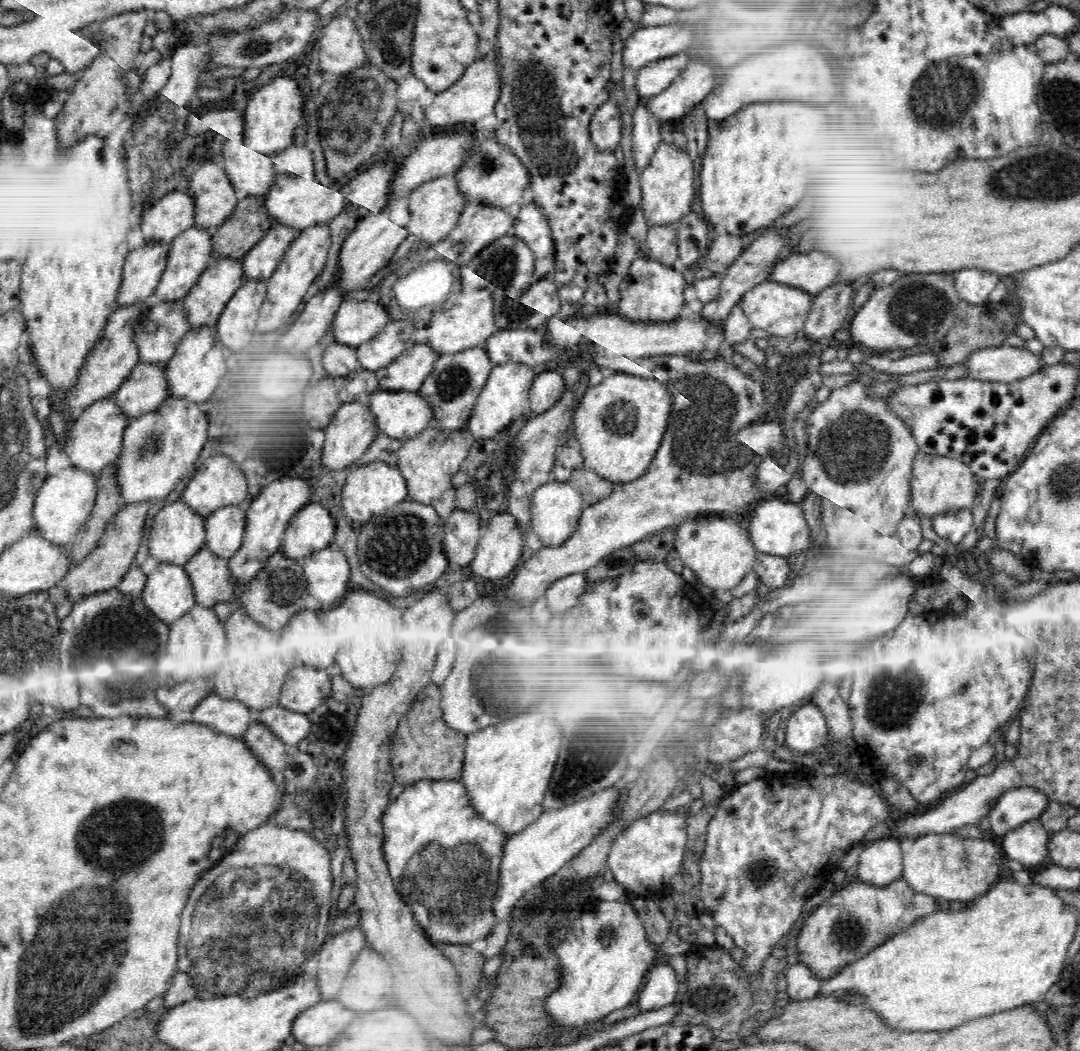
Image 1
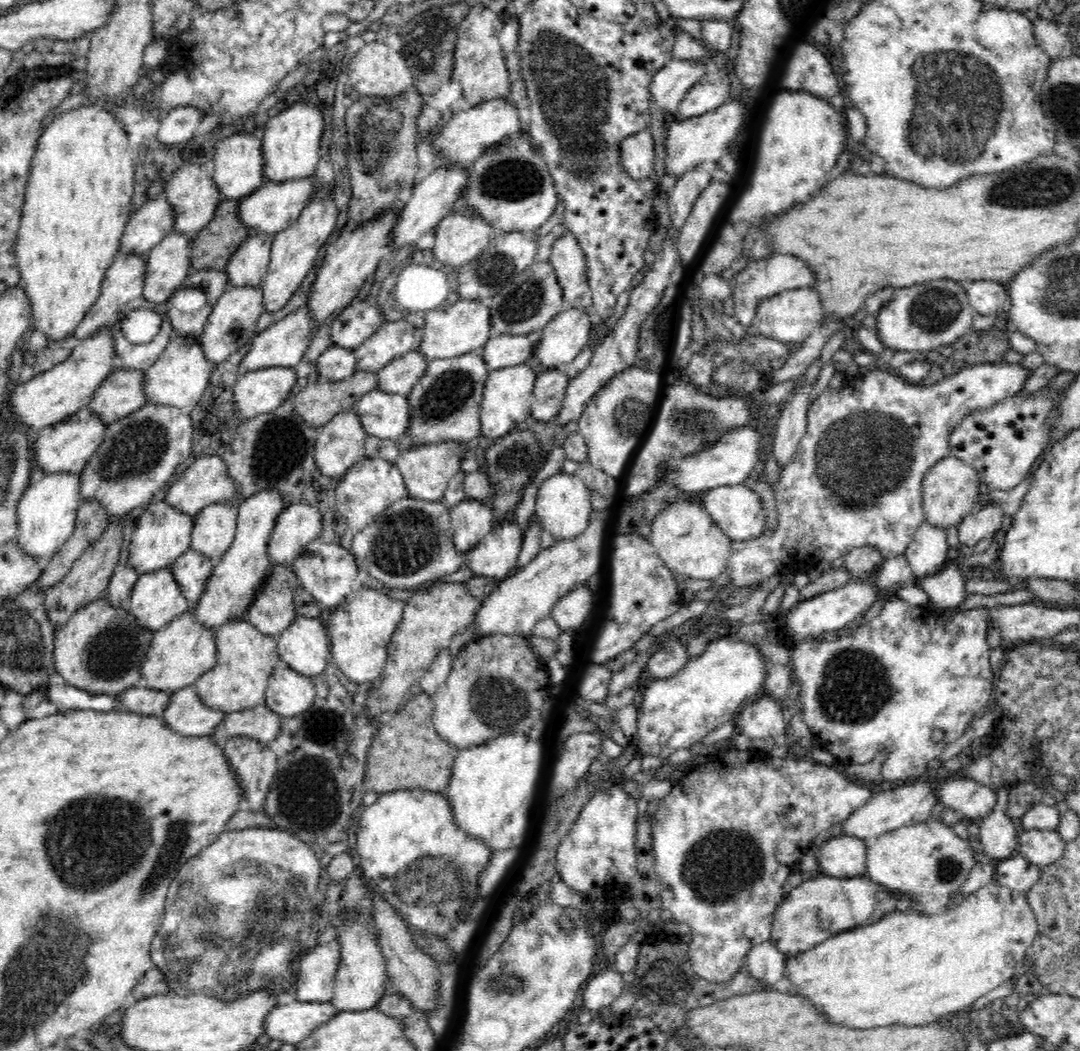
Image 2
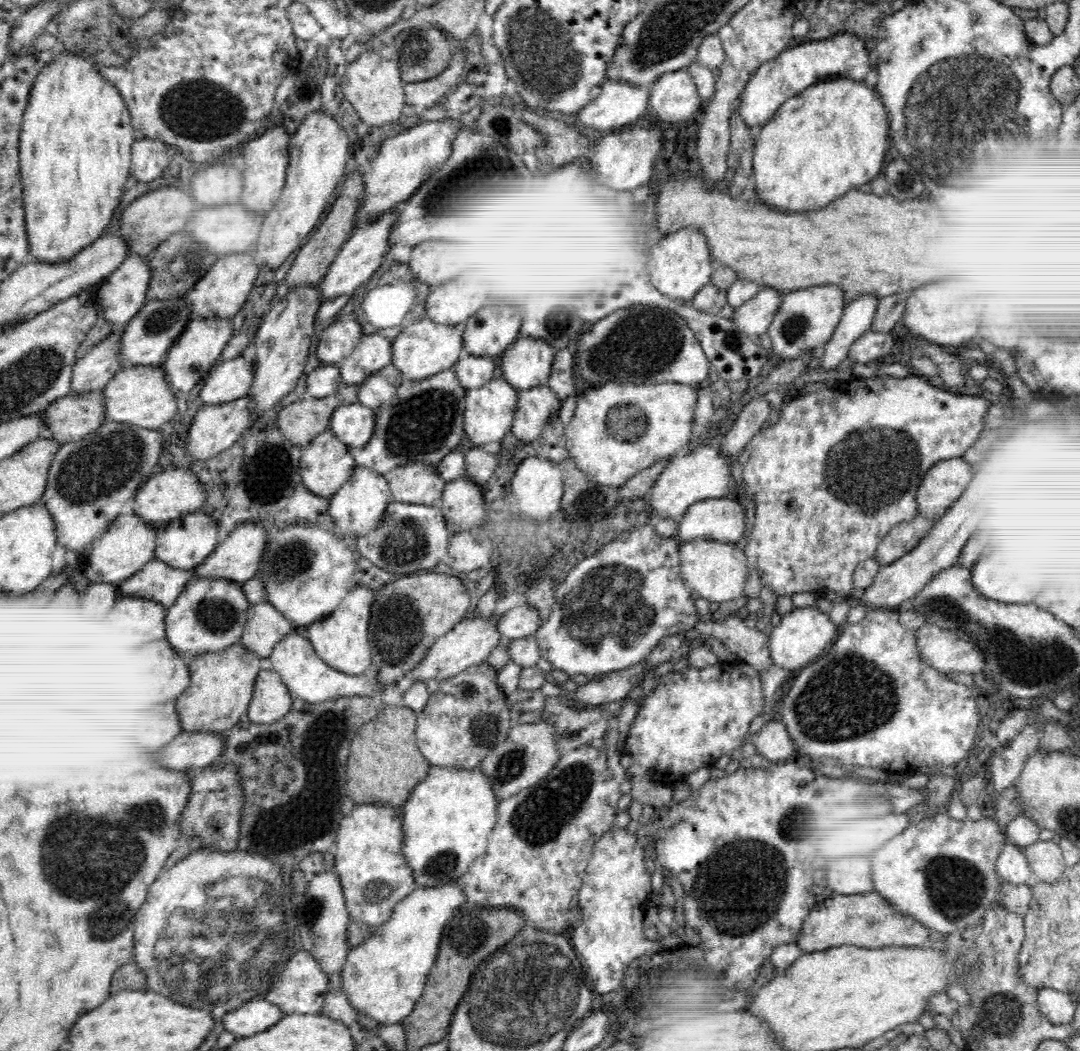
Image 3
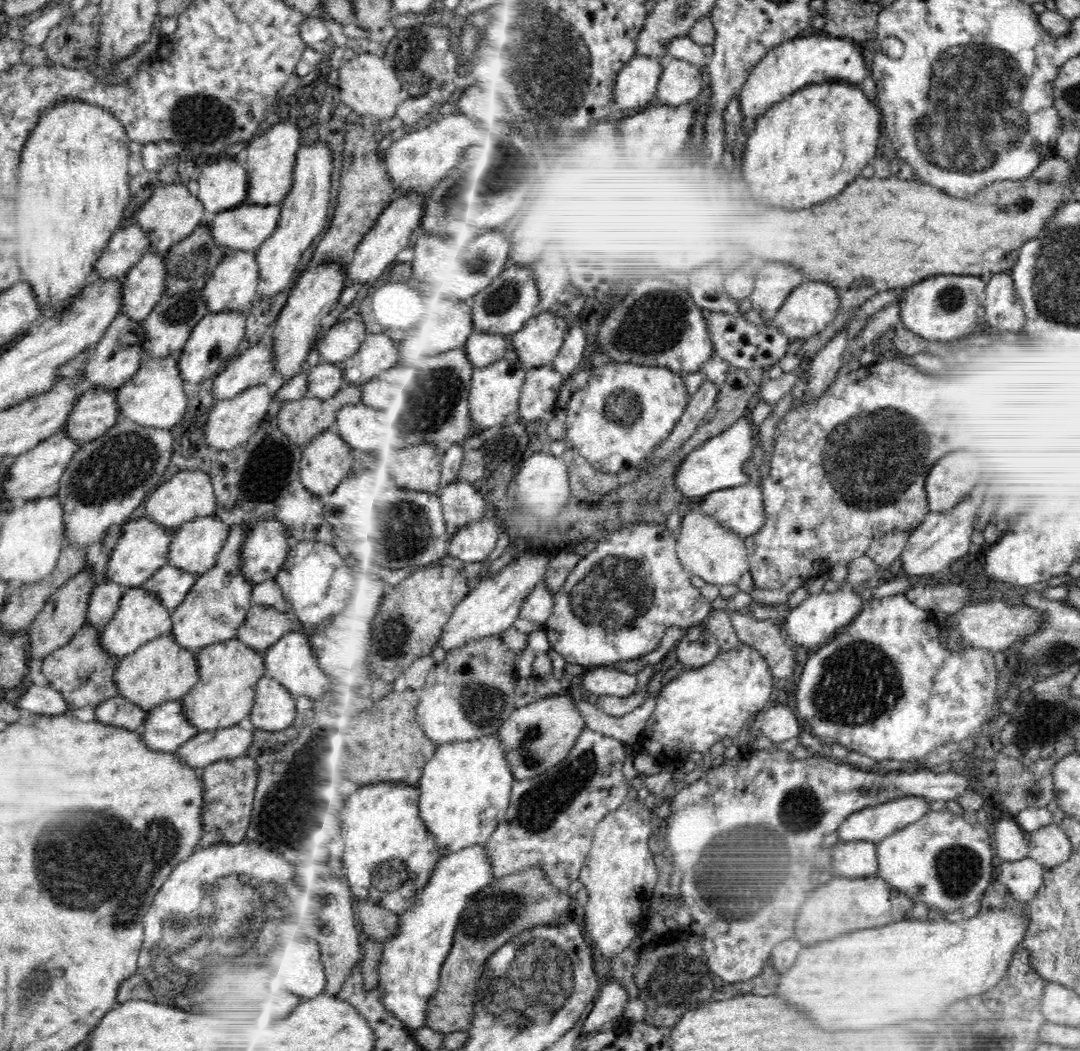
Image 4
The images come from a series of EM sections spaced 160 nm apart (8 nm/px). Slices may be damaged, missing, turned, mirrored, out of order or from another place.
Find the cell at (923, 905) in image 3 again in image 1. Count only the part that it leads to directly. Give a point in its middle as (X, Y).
(944, 866)

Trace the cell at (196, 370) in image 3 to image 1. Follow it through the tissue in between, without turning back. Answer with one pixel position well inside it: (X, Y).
(236, 326)

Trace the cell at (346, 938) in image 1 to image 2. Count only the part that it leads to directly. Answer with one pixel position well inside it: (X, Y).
(316, 969)

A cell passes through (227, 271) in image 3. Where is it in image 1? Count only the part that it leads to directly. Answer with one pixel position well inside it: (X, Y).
(260, 263)

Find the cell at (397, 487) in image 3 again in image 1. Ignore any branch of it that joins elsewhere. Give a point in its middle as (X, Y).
(428, 463)

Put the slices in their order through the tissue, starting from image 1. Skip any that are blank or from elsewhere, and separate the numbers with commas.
1, 2, 4, 3

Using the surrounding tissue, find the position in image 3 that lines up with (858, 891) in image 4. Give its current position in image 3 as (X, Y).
(856, 900)

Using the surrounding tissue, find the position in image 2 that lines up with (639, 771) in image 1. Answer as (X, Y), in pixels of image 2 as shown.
(591, 753)

